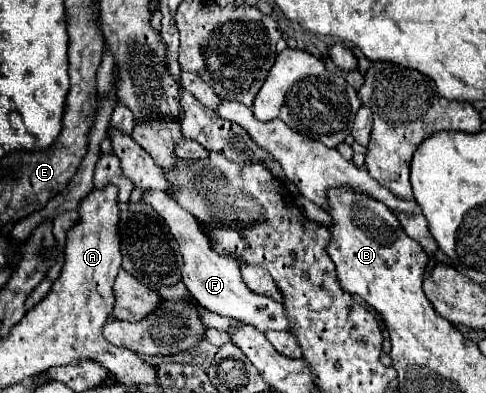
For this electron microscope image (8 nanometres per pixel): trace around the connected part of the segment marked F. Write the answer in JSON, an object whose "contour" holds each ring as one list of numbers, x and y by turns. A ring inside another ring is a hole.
{"contour":[[143,192,141,202,151,206,165,220,171,234,175,236,179,250,181,250,181,256,183,256,183,262,185,262,183,284,187,286,187,290,195,296,195,300,199,304,203,304,205,308,209,308,221,316,239,318,243,322,249,322,255,328,259,328,261,332,289,330,289,322,287,322,287,316,283,312,283,306,267,296,259,296,259,294,251,292,241,280,239,264,233,258,217,254,217,250,213,250,211,242,203,234,197,220,187,210,183,210,171,196,167,196,163,192]]}

